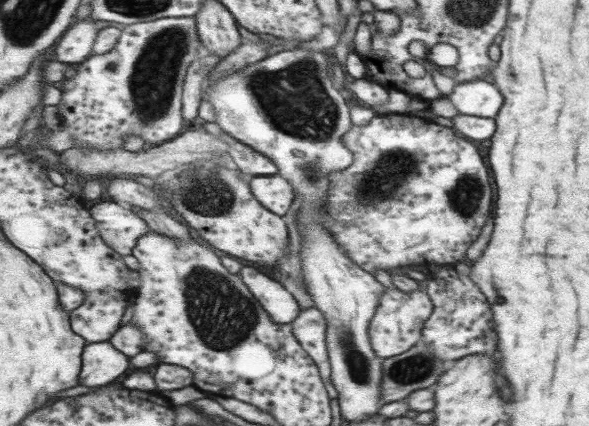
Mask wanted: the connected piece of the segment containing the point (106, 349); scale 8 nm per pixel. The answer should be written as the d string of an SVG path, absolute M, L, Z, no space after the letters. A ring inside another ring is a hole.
M109 341L91 343L85 347L85 371L81 373L81 383L87 387L109 385L129 369L129 357L115 349Z

